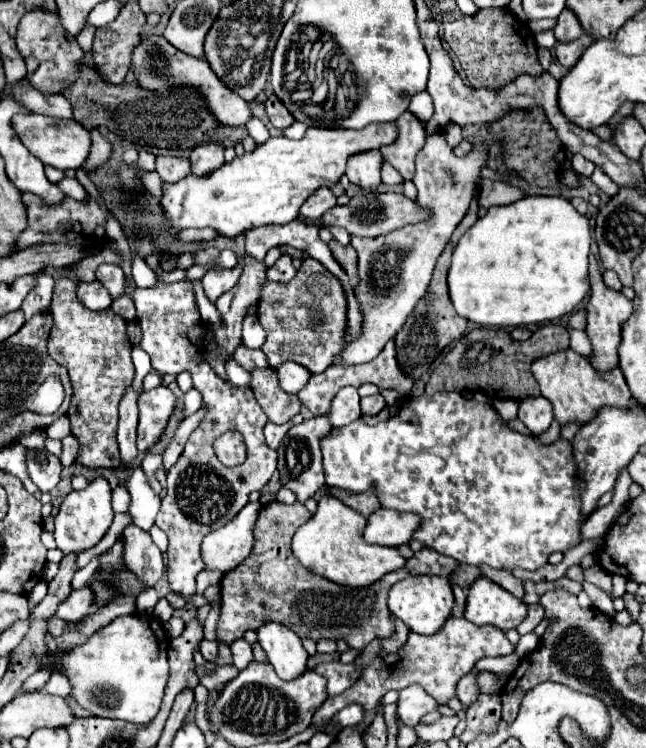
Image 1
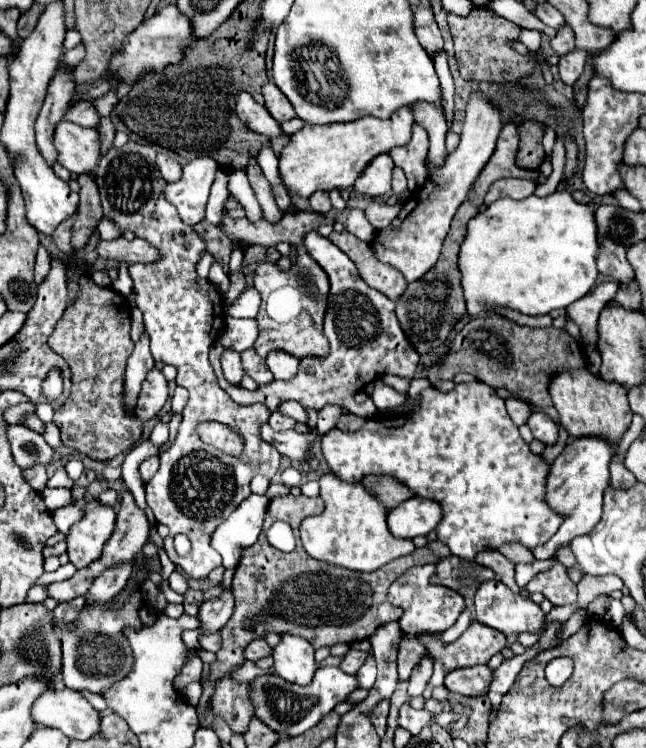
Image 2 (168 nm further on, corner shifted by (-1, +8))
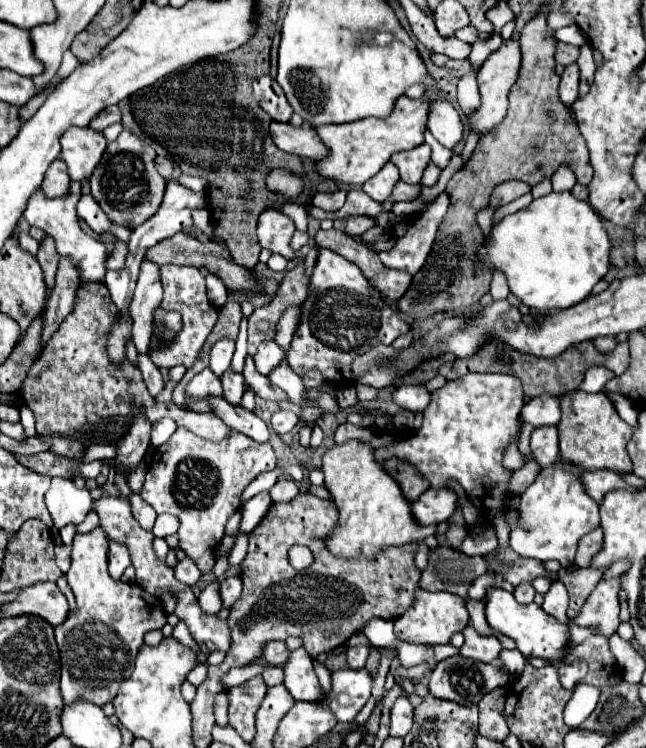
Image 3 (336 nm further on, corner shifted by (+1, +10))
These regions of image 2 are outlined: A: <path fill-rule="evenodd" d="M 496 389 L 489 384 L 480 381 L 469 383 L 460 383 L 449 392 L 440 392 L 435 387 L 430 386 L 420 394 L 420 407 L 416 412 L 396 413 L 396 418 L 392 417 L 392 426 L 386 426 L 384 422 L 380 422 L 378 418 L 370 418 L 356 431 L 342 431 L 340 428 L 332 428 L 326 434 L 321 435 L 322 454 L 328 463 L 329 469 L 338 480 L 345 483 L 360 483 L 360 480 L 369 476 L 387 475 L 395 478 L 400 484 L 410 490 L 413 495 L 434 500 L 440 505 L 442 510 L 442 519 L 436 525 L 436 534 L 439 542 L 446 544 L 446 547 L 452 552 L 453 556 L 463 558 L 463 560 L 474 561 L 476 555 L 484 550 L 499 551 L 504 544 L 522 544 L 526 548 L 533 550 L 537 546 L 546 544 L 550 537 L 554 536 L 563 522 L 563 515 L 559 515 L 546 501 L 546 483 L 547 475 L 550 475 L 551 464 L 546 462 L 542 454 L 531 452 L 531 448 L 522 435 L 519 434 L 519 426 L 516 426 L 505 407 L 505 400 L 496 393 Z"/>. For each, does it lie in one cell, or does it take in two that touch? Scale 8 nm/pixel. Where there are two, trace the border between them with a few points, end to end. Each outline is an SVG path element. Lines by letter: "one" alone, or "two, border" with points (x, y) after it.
A: one

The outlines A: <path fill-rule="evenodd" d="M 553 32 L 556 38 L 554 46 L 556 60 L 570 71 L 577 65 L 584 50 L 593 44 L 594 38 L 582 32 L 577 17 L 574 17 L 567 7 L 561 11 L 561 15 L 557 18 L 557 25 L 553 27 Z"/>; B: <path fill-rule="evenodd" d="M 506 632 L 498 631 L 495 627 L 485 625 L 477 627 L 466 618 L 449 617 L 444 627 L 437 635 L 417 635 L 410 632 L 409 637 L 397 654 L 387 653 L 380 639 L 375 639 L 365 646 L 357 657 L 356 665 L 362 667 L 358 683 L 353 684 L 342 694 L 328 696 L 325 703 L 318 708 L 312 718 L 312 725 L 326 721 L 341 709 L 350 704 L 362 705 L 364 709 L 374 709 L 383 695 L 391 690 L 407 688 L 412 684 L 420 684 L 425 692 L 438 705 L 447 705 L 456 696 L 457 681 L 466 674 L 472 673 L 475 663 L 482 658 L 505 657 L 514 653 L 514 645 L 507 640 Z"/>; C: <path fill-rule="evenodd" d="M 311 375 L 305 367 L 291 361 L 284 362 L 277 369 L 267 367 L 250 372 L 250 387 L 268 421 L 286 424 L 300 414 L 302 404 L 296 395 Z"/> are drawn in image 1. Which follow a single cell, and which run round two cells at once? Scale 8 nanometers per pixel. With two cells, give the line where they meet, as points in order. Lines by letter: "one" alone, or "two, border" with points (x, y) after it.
A: two, border (583, 34), (572, 42), (556, 43)
B: one
C: two, border (276, 369), (278, 383), (286, 391), (295, 395)

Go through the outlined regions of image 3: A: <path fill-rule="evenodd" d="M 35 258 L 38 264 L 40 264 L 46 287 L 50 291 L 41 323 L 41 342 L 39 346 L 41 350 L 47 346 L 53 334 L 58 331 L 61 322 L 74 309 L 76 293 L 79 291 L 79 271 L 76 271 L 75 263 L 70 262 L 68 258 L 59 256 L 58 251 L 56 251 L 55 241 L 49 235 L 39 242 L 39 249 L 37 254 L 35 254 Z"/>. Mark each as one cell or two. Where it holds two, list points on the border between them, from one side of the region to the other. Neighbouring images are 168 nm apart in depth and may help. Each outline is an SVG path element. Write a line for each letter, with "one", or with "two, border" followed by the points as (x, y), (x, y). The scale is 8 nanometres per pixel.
A: two, border (61, 258), (58, 261), (54, 283), (50, 292)

